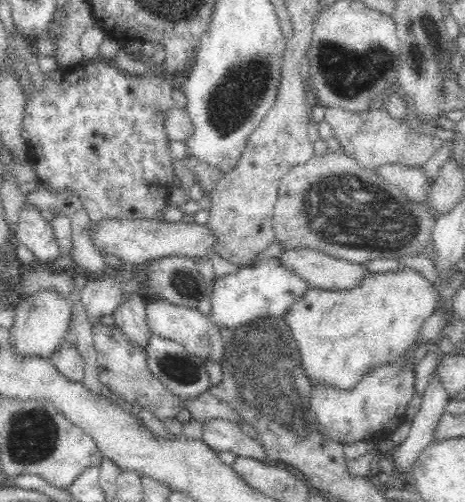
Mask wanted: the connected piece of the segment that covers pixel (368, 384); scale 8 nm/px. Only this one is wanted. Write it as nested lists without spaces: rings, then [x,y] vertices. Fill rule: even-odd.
[[[404,356],[389,365],[374,367],[353,389],[342,390],[310,382],[310,402],[314,418],[317,420],[320,433],[325,439],[343,445],[358,441],[375,444],[377,441],[390,439],[396,429],[405,422],[408,404],[416,394],[416,366],[408,364]]]

